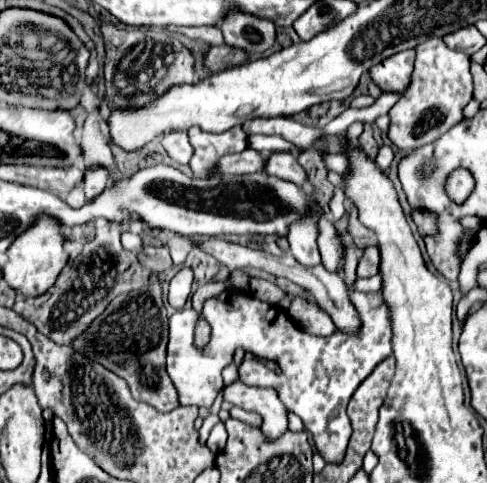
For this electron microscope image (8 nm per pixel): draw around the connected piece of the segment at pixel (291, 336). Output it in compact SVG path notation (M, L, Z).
M354 291L350 293L350 301L358 311L360 329L356 333L336 329L330 337L318 337L298 329L292 319L278 321L282 315L280 311L274 311L272 305L248 293L220 293L206 299L202 309L204 317L212 325L212 339L202 349L196 349L192 341L194 323L197 323L199 315L192 308L178 309L170 317L166 363L180 403L210 407L218 395L218 379L222 369L232 363L234 351L242 347L258 359L268 357L280 363L282 373L276 375L278 381L272 389L276 389L280 401L304 421L304 427L312 433L316 449L322 453L322 457L328 463L340 461L352 435L346 405L356 387L372 373L372 369L384 361L384 357L392 355L388 309L380 291L368 295Z

